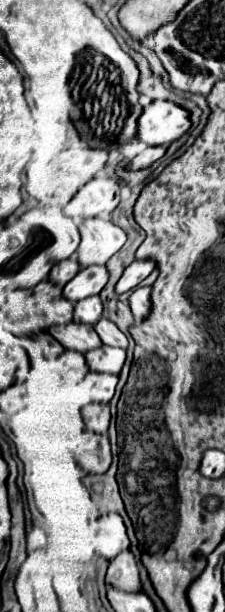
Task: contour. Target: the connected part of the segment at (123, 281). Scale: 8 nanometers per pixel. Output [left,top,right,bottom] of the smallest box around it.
[116,258,156,294]

